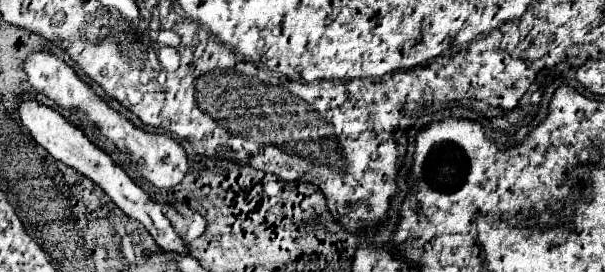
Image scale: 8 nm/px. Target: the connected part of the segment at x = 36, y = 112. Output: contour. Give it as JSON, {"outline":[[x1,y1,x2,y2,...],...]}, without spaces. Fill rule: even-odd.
{"outline":[[23,100,19,102,19,116,21,122,29,128,29,132,33,134,33,138,37,140,37,144,41,144,55,160,75,168,77,172,81,172,83,176,91,178,97,186,101,186,105,190,105,194,115,202,115,206,125,212,129,218,141,222,149,234,155,238,157,246,163,252,189,252,189,242,193,238,197,238,199,234,203,234,207,222,203,216,191,212,187,206,181,204,157,204,149,198,149,194,145,190,141,190,127,174,121,166,117,166,111,156,107,152,103,152,99,146,95,146,75,124,71,124,69,120,65,120,57,110,39,104,37,100],[185,222,185,234,177,232,177,226]]}

